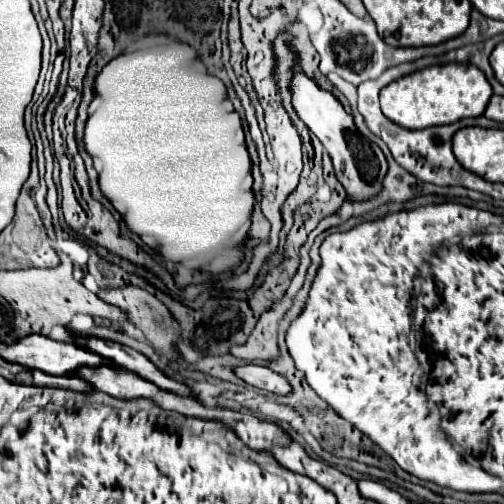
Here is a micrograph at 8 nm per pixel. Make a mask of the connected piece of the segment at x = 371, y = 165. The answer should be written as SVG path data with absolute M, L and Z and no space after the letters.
M287 43L287 49L293 55L293 75L289 81L291 103L293 103L293 109L297 111L299 119L309 127L309 131L323 143L323 147L331 155L335 175L341 181L341 185L345 187L347 195L351 195L357 201L377 195L381 189L381 177L385 177L385 171L387 171L387 161L385 161L381 149L375 143L371 143L369 139L361 139L361 133L357 131L357 127L353 123L353 115L343 109L341 101L331 91L319 87L311 77L307 77L307 73L301 69L299 55L293 47L293 43Z

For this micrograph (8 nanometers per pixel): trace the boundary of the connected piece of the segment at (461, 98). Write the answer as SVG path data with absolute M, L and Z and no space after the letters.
M465 63L431 65L421 71L403 75L381 89L381 109L385 117L405 129L425 129L433 125L449 125L463 117L477 117L485 111L493 89L481 69Z

